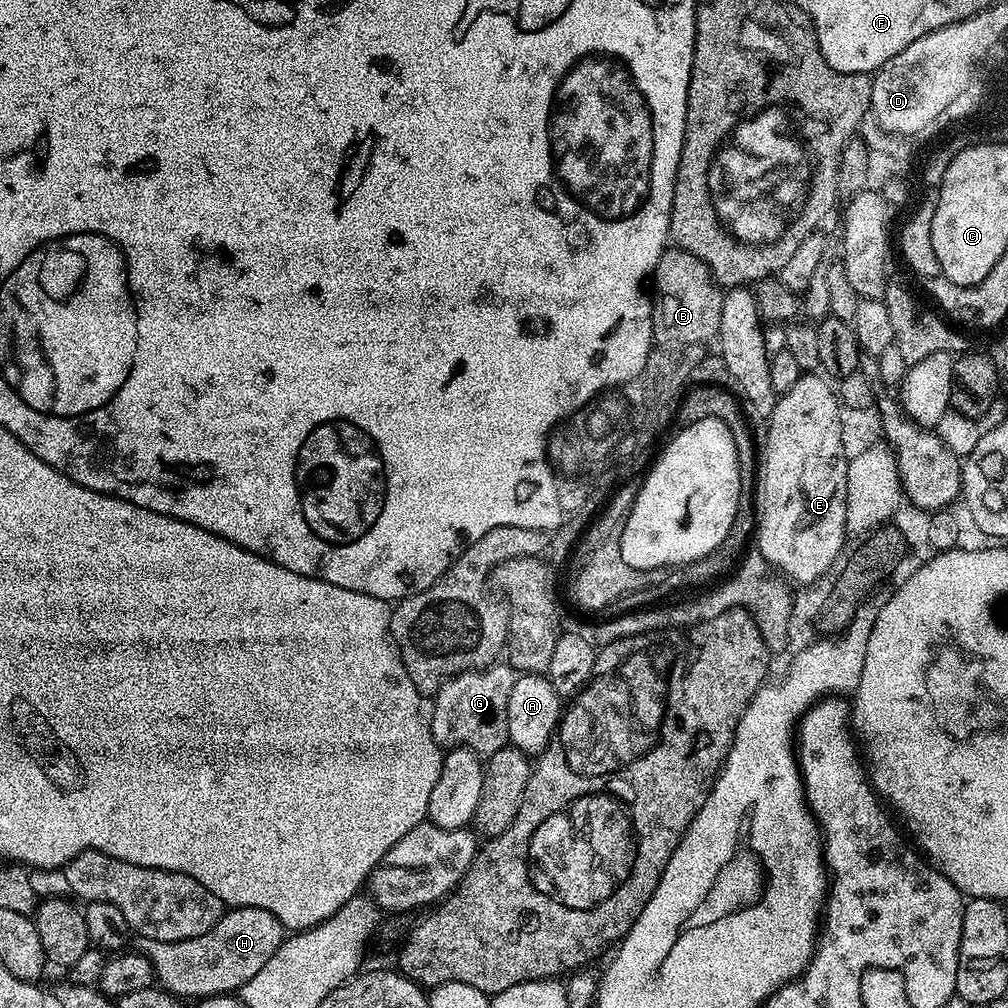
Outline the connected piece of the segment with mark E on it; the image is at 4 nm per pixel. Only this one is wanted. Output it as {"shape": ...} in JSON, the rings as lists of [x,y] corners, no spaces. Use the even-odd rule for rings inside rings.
{"shape":[[[802,374],[790,390],[779,393],[774,414],[768,420],[768,434],[763,441],[764,461],[760,464],[760,481],[756,484],[756,548],[793,585],[812,584],[822,579],[832,567],[835,569],[846,537],[844,491],[849,457],[844,451],[840,425],[842,405],[837,389],[833,385],[831,388],[827,382],[820,374]]]}

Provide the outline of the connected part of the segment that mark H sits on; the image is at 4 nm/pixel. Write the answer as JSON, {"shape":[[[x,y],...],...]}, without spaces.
{"shape":[[[228,908],[218,923],[198,938],[173,944],[141,939],[138,951],[154,966],[159,987],[173,996],[223,996],[239,993],[240,987],[250,982],[250,978],[254,978],[254,974],[274,958],[281,946],[276,936],[283,937],[285,932],[286,929],[276,921],[274,914],[270,914],[270,910]]]}

